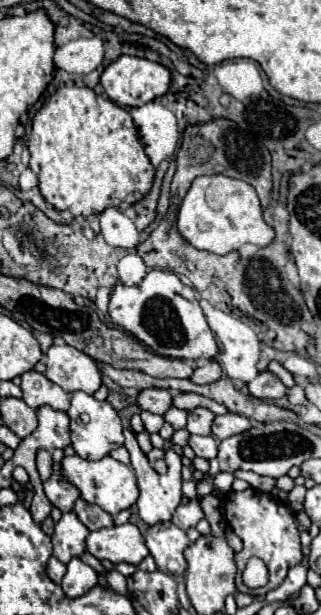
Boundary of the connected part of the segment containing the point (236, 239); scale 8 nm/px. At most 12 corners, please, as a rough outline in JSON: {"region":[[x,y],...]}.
{"region":[[198,176],[178,210],[194,248],[224,256],[268,246],[256,190]]}

